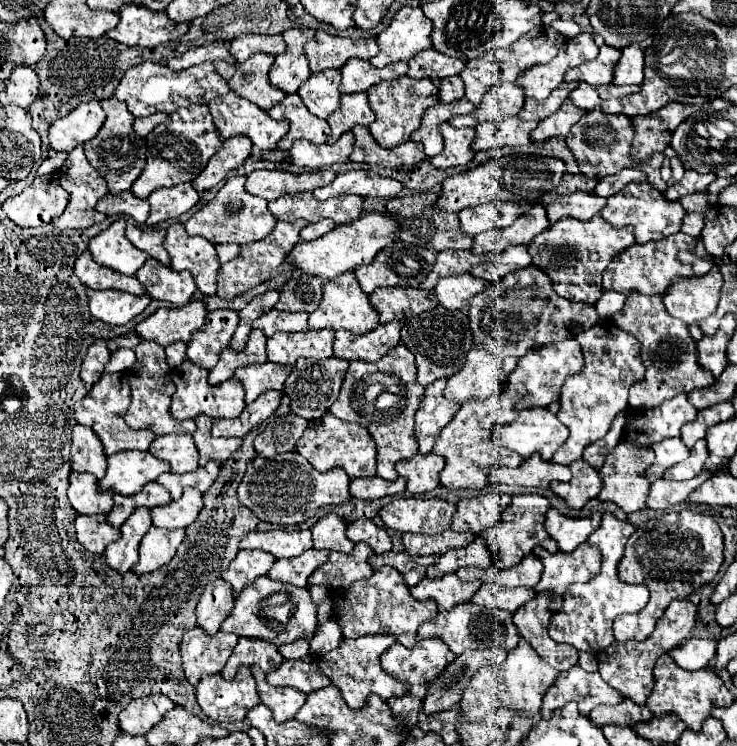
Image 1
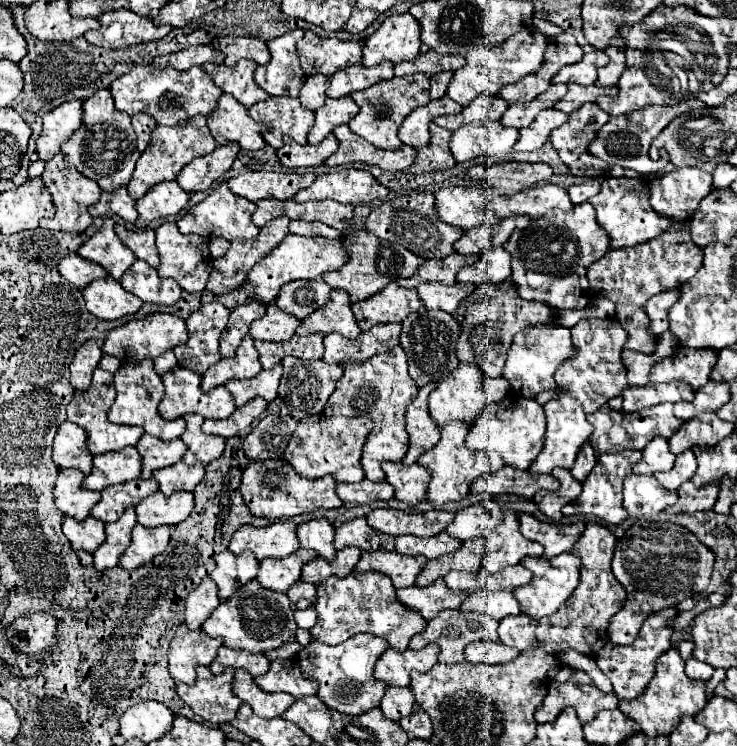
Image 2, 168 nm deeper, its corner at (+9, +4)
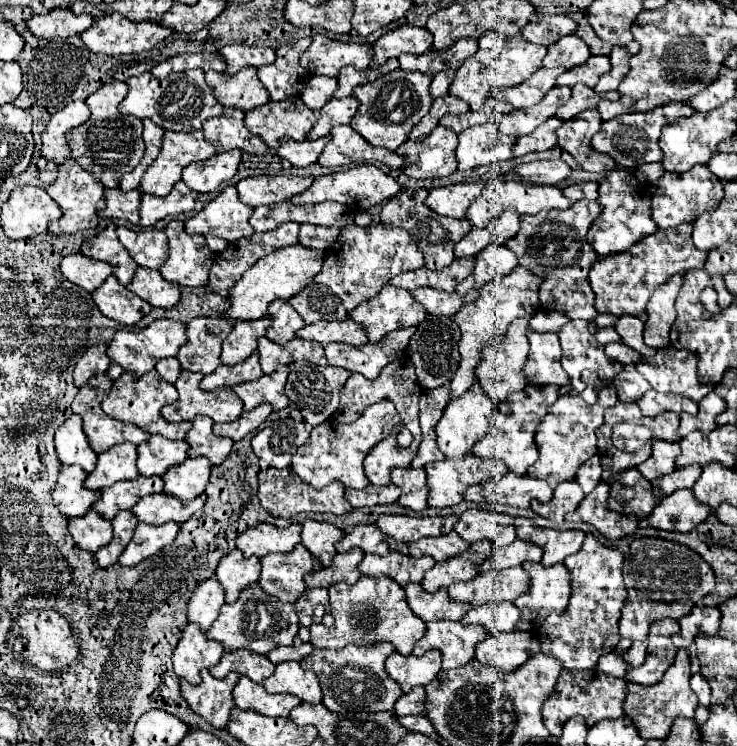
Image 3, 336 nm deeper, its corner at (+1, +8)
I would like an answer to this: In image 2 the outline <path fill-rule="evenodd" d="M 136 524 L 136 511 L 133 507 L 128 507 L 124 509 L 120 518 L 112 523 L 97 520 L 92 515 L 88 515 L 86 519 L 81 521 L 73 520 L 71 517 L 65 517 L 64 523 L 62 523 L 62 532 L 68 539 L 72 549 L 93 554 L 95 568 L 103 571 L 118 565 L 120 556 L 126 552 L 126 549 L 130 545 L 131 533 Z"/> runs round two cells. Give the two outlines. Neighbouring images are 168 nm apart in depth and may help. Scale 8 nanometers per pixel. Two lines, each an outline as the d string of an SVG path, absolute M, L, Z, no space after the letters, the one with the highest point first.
M133 507L124 509L123 514L112 523L105 523L106 540L93 552L93 564L99 571L118 565L120 556L130 545L131 533L137 524Z
M88 515L86 519L78 521L65 517L62 532L69 541L72 549L93 554L106 540L105 522Z

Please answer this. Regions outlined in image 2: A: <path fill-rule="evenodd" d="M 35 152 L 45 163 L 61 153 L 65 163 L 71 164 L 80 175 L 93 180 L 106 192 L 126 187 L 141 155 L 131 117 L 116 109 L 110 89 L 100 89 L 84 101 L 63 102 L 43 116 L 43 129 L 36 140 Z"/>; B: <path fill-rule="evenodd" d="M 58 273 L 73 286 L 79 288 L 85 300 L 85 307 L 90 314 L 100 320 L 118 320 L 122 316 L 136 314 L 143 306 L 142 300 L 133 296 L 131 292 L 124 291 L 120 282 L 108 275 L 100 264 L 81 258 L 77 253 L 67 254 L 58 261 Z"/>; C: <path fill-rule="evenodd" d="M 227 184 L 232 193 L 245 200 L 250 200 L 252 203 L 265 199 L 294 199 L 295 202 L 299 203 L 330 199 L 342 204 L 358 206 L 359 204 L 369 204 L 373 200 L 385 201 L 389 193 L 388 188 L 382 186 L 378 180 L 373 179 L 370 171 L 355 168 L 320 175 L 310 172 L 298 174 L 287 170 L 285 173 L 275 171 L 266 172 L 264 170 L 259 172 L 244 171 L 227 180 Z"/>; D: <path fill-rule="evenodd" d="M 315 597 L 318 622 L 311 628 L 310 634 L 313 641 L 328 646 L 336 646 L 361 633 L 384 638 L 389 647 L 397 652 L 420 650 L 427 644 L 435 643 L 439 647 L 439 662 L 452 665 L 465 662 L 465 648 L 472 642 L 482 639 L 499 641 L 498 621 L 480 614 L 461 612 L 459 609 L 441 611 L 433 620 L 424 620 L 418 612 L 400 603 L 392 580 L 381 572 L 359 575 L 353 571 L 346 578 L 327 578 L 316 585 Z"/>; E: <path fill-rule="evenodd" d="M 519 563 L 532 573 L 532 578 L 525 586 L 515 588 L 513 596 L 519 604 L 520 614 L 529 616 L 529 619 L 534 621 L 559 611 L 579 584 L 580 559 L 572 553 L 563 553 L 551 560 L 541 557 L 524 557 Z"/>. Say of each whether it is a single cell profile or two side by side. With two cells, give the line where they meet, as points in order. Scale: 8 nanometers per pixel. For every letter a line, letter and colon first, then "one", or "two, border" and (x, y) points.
A: two, border (82, 101), (82, 124), (59, 146), (60, 152)
B: two, border (108, 275), (90, 282), (81, 291)
C: two, border (316, 175), (313, 182), (308, 187), (300, 189), (293, 198)
D: two, border (427, 621), (425, 627), (409, 640), (409, 648)
E: one

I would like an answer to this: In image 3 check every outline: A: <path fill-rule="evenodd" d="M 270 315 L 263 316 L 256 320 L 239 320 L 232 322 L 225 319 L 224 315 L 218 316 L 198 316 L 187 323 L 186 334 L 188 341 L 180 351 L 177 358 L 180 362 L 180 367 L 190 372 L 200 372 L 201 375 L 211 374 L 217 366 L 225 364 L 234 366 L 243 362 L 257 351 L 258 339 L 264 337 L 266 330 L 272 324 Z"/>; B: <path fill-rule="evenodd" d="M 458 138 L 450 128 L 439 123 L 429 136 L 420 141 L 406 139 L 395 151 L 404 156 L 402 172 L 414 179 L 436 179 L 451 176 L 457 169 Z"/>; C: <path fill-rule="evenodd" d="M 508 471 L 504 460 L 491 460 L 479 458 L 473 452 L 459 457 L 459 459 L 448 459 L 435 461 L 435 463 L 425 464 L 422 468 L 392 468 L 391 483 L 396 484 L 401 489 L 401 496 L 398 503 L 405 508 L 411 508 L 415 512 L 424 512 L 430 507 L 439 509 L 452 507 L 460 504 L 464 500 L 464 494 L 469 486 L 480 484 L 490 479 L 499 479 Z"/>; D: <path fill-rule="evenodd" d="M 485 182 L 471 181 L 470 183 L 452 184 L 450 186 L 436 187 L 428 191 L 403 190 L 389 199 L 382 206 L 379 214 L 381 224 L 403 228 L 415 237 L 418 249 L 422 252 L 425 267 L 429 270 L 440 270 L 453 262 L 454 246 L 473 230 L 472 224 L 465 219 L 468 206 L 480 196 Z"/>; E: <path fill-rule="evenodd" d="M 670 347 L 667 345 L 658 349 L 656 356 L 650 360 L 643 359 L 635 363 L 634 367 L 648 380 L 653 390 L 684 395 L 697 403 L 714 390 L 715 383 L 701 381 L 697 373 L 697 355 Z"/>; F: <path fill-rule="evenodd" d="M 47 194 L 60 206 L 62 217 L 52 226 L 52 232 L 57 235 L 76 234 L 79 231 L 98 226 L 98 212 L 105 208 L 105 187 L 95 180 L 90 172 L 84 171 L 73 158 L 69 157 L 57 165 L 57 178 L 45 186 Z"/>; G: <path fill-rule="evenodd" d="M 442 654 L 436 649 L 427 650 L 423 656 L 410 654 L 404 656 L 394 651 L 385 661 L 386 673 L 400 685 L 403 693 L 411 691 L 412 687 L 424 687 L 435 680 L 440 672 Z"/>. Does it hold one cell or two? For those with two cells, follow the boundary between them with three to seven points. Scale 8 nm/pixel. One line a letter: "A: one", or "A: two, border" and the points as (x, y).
A: two, border (234, 322), (221, 344), (219, 355), (221, 363)
B: one
C: two, border (425, 469), (427, 487), (428, 505)
D: two, border (429, 191), (425, 202), (434, 211), (448, 217), (464, 219)
E: one
F: one
G: one

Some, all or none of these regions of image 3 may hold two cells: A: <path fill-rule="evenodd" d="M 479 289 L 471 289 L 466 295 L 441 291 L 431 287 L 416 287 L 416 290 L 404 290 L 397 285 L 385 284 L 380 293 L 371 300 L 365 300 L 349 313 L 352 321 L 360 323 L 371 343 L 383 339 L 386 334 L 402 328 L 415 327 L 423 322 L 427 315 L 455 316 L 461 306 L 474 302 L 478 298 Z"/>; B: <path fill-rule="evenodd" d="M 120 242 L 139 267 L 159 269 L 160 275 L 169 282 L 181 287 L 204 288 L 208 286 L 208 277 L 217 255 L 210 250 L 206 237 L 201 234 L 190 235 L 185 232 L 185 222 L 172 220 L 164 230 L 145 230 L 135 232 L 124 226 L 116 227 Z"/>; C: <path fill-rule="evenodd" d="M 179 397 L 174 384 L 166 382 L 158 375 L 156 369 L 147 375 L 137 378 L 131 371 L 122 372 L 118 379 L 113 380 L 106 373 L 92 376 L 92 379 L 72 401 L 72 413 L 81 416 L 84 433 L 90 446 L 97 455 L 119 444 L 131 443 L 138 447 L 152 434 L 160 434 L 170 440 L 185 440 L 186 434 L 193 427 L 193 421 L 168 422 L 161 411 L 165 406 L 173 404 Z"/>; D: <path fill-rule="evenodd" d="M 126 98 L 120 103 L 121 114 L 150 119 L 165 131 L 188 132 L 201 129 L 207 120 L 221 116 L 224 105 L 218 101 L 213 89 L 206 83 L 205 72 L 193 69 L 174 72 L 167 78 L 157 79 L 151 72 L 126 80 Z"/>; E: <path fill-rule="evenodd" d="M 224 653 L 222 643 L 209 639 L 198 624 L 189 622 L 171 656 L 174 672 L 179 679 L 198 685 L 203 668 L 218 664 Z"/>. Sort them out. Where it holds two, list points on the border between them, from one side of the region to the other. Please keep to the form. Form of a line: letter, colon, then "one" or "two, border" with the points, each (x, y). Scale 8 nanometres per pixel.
A: two, border (412, 291), (411, 295), (424, 308), (427, 314)
B: two, border (163, 230), (167, 238), (168, 253), (159, 269)
C: two, border (113, 381), (111, 390), (101, 402), (101, 408), (109, 416), (134, 423), (150, 434)
D: one
E: one

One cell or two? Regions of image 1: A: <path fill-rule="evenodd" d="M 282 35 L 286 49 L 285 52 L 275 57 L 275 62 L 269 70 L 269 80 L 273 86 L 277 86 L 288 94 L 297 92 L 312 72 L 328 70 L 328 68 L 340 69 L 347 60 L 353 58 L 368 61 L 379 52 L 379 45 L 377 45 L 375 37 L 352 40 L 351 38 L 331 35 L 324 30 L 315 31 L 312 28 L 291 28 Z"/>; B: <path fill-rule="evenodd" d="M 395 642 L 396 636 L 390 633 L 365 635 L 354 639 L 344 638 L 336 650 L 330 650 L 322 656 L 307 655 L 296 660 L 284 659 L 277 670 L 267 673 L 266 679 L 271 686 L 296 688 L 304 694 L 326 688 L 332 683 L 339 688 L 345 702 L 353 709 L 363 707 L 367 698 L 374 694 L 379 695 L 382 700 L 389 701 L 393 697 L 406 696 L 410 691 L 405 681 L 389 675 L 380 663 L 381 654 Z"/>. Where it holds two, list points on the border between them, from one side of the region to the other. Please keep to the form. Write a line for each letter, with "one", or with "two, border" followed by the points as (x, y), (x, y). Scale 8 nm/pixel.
A: two, border (316, 31), (303, 47), (306, 60), (312, 71)
B: two, border (316, 657), (318, 667), (332, 682)

